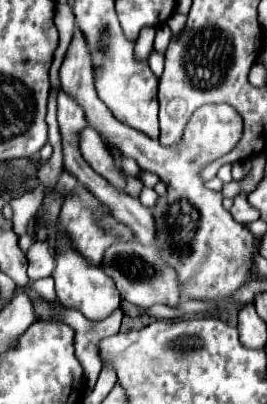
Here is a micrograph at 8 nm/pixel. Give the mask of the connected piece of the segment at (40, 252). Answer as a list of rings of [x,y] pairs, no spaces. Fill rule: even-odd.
[[[36,242],[28,254],[28,276],[30,280],[38,280],[38,278],[46,278],[54,272],[56,266],[56,258],[52,256],[50,248],[46,242]]]

